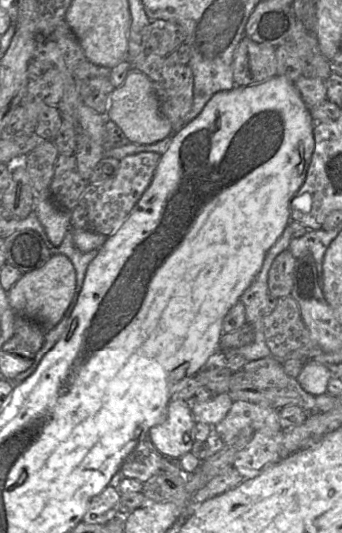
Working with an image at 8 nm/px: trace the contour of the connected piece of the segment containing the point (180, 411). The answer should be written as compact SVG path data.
M172 399L164 420L149 430L148 437L164 457L180 459L190 452L195 442L193 438L195 423L191 402Z

